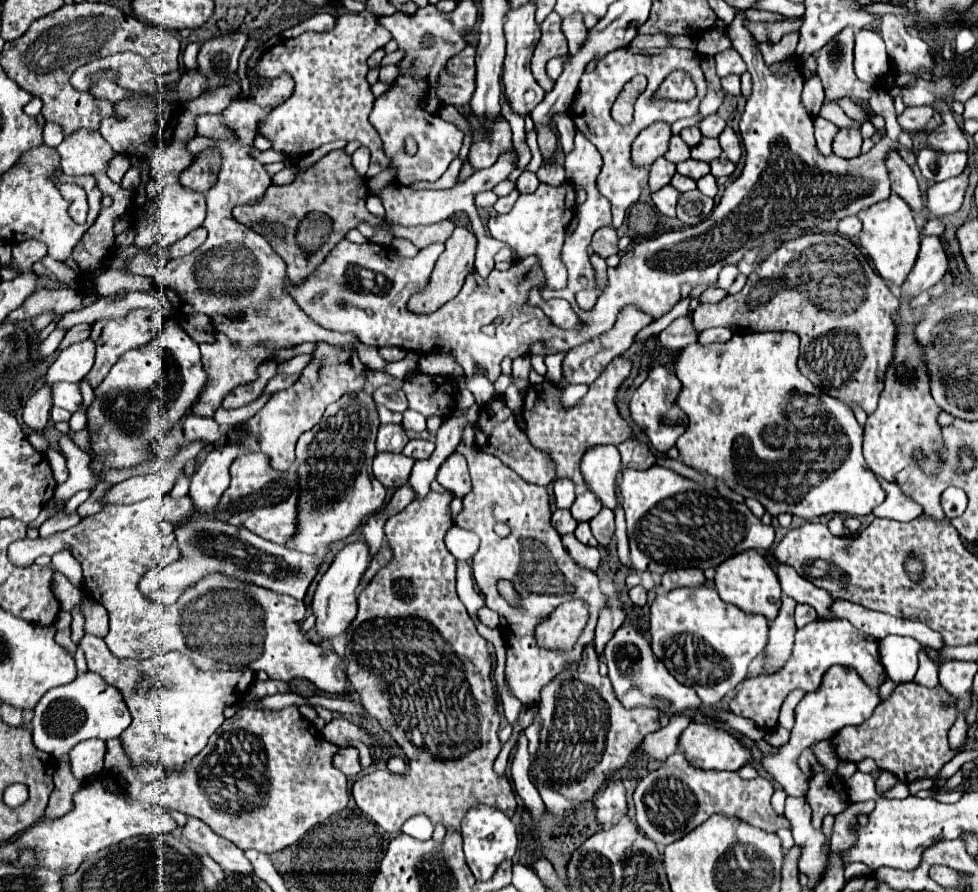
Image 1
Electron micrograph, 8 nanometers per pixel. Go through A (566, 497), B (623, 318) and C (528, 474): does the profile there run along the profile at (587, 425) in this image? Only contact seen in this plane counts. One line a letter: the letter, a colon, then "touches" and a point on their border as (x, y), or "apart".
A: touches (568, 478)
B: touches (604, 368)
C: touches (542, 451)

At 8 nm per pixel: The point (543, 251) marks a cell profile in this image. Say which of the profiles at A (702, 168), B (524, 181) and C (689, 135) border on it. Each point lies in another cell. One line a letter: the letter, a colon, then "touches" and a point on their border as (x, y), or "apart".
A: apart
B: touches (531, 192)
C: apart

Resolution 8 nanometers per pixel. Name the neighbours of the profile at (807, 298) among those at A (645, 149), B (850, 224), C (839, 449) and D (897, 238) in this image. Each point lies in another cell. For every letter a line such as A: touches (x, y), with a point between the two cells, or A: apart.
A: apart
B: touches (846, 236)
C: touches (797, 362)
D: touches (878, 273)

